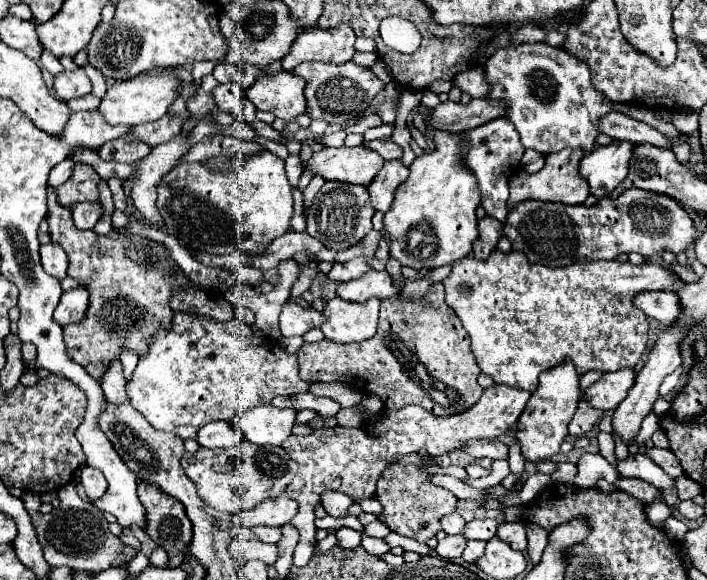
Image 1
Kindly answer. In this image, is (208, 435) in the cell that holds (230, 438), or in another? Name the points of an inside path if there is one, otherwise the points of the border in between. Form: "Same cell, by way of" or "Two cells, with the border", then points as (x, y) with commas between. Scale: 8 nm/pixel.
Same cell, by way of (212, 429)

